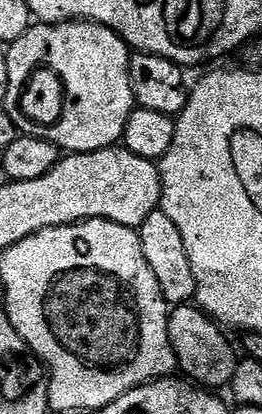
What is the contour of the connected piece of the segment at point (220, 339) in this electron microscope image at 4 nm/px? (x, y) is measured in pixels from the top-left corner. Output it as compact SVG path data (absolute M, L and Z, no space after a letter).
M198 305L174 307L167 315L167 327L169 328L169 340L175 353L178 369L190 381L204 388L216 388L215 386L230 387L237 357L231 342L226 338L224 327L216 322L209 314L203 313Z

